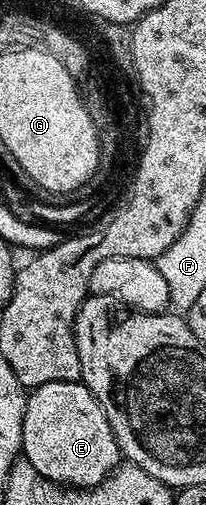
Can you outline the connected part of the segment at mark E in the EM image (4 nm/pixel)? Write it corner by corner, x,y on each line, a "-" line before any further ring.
82,381
41,384
28,393
21,454
41,476
68,488
101,484
121,462
113,428
109,428
101,404

